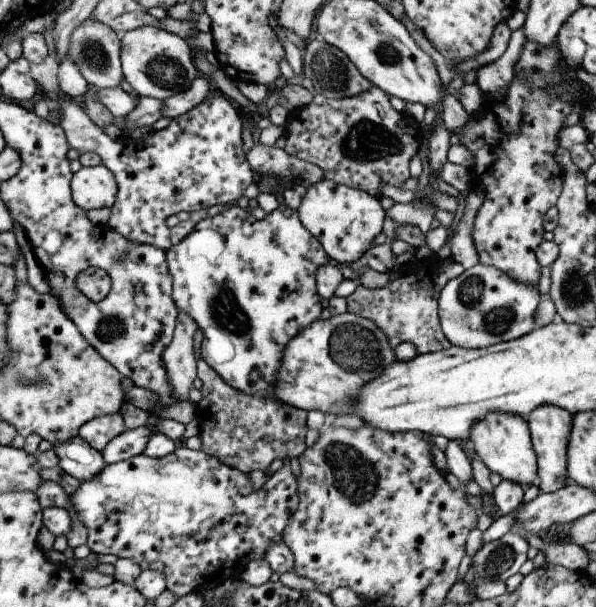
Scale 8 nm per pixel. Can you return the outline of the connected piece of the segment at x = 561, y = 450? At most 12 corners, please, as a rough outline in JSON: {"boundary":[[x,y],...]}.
{"boundary":[[554,405],[528,415],[538,489],[569,482],[574,415]]}

